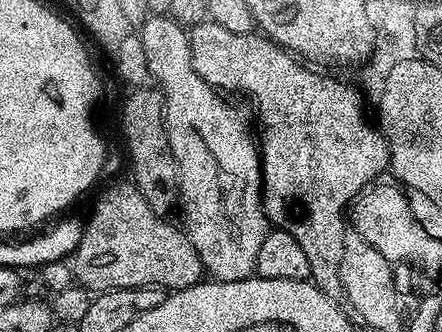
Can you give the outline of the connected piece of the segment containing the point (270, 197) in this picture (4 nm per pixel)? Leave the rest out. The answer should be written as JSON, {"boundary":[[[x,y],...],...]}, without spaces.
{"boundary":[[[205,20],[191,27],[188,39],[194,72],[211,86],[248,94],[260,117],[258,145],[262,159],[262,201],[269,223],[290,232],[290,236],[302,244],[306,260],[310,260],[310,266],[316,266],[312,282],[317,278],[320,278],[319,282],[332,282],[332,278],[336,278],[336,262],[340,262],[340,223],[346,220],[346,211],[363,186],[381,177],[381,131],[364,119],[364,110],[347,81],[301,64],[284,47],[259,32],[229,32],[222,24]]]}

